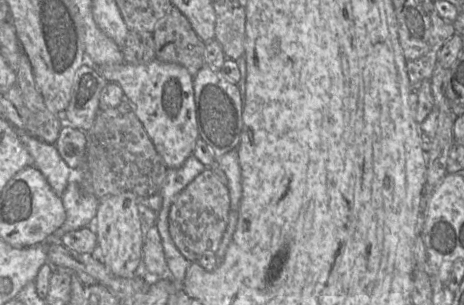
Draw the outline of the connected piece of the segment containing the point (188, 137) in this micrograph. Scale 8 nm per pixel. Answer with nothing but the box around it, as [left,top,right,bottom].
[96,59,199,169]

